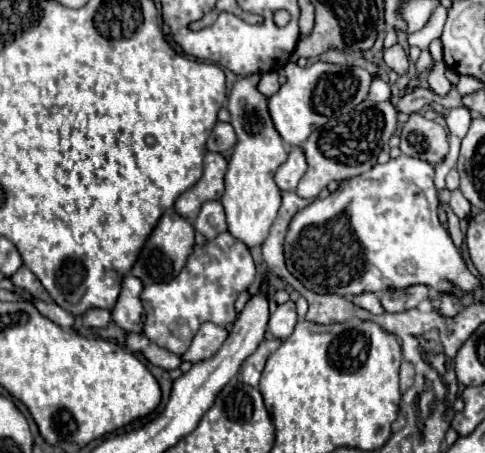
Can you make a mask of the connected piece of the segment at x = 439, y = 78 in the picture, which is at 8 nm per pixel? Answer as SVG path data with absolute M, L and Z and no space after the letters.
M434 61L430 71L428 71L428 85L434 93L446 95L450 91L450 81L446 79L446 63L444 61Z

